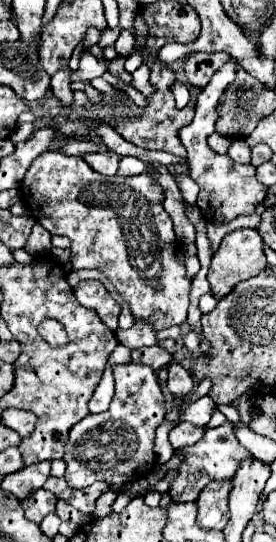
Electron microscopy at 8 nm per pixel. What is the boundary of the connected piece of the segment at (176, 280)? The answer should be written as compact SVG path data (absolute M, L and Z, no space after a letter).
M46 151L44 155L40 155L40 159L34 159L32 167L26 171L24 179L22 179L22 185L20 185L20 193L22 193L22 199L24 199L24 205L28 207L30 215L50 233L50 235L66 235L70 241L72 241L72 251L70 251L70 261L74 265L74 269L100 269L108 275L108 279L114 283L114 287L120 291L120 295L130 303L130 309L134 313L136 319L144 319L148 321L150 325L154 325L156 331L160 329L168 329L172 325L182 325L188 317L188 305L190 305L190 287L192 287L192 277L188 277L186 273L186 265L184 261L178 261L174 255L180 251L180 241L174 233L174 225L172 225L172 219L170 215L164 211L162 207L162 201L164 201L164 189L152 181L152 177L148 173L142 173L142 175L136 175L136 177L120 177L120 175L114 175L114 177L104 177L96 171L92 171L92 167L88 167L88 163L80 157L80 155L62 155L60 151Z

